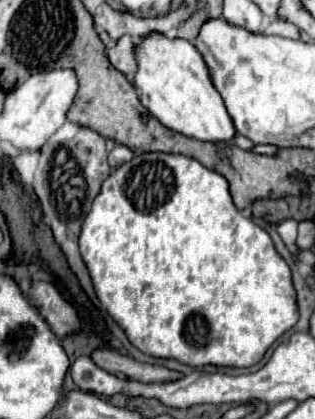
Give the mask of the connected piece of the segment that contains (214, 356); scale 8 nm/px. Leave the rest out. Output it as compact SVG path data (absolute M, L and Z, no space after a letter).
M147 152L133 156L129 162L125 162L121 168L117 168L101 186L99 196L93 200L93 208L89 216L83 222L83 230L79 236L79 252L89 268L95 294L101 302L101 306L109 312L109 316L123 328L129 342L139 348L141 352L155 356L155 358L173 358L181 364L199 368L199 366L223 366L223 368L249 368L263 360L267 348L277 342L287 330L291 330L299 320L299 306L295 298L295 288L291 280L291 268L287 262L279 256L279 252L273 246L271 236L257 226L251 218L245 218L231 200L229 184L227 180L205 168L201 162L179 156L179 154L163 154L163 152Z

